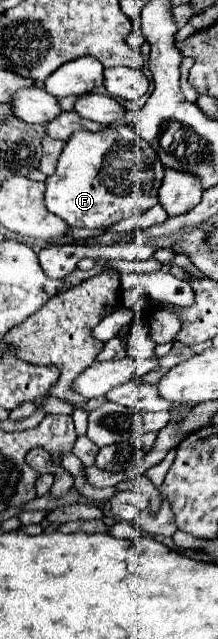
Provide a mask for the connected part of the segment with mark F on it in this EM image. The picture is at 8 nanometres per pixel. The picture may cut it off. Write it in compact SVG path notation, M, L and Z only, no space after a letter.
M127 123L107 127L101 133L79 131L67 139L57 171L45 181L45 203L51 213L65 219L71 227L111 227L121 219L141 215L157 205L163 171L157 153Z

